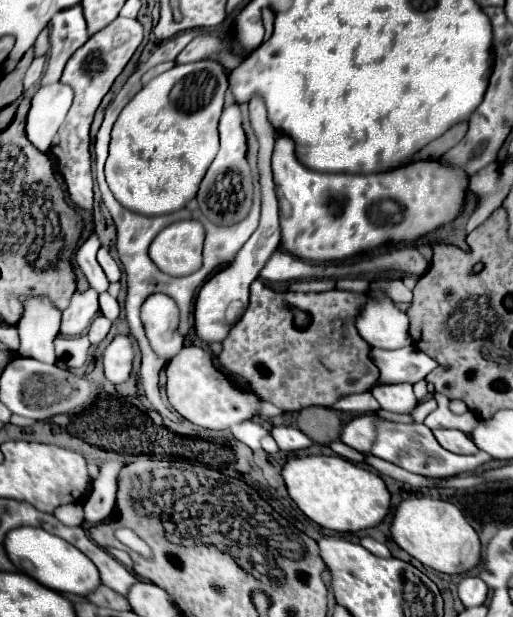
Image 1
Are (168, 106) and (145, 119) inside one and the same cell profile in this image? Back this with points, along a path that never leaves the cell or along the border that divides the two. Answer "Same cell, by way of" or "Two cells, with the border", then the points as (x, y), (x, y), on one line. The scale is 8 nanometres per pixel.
Same cell, by way of (156, 120)

